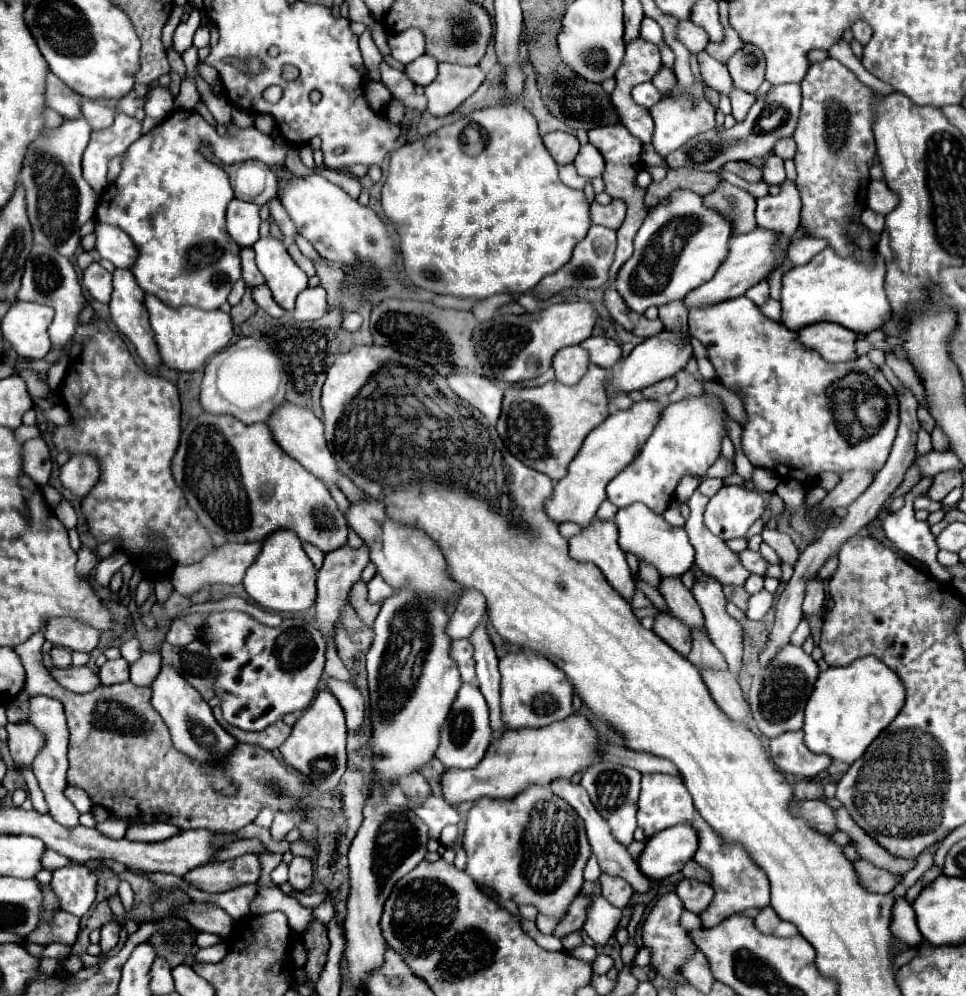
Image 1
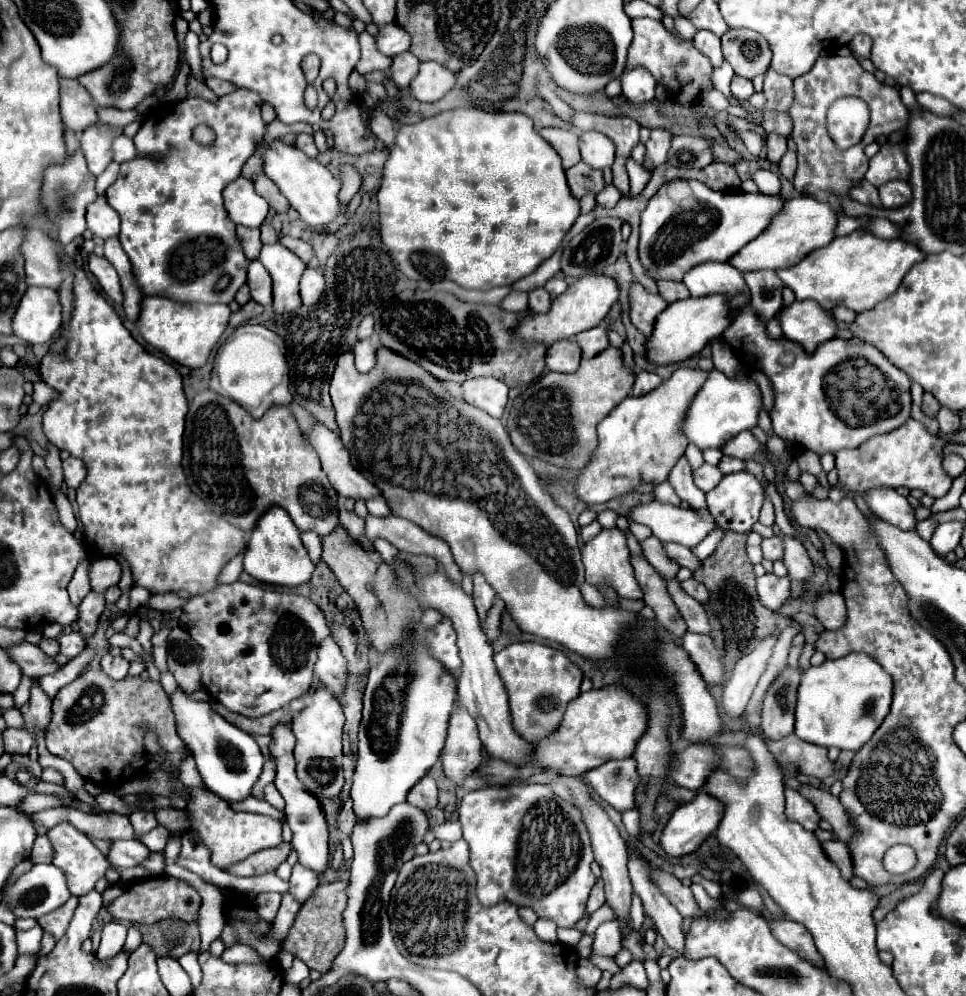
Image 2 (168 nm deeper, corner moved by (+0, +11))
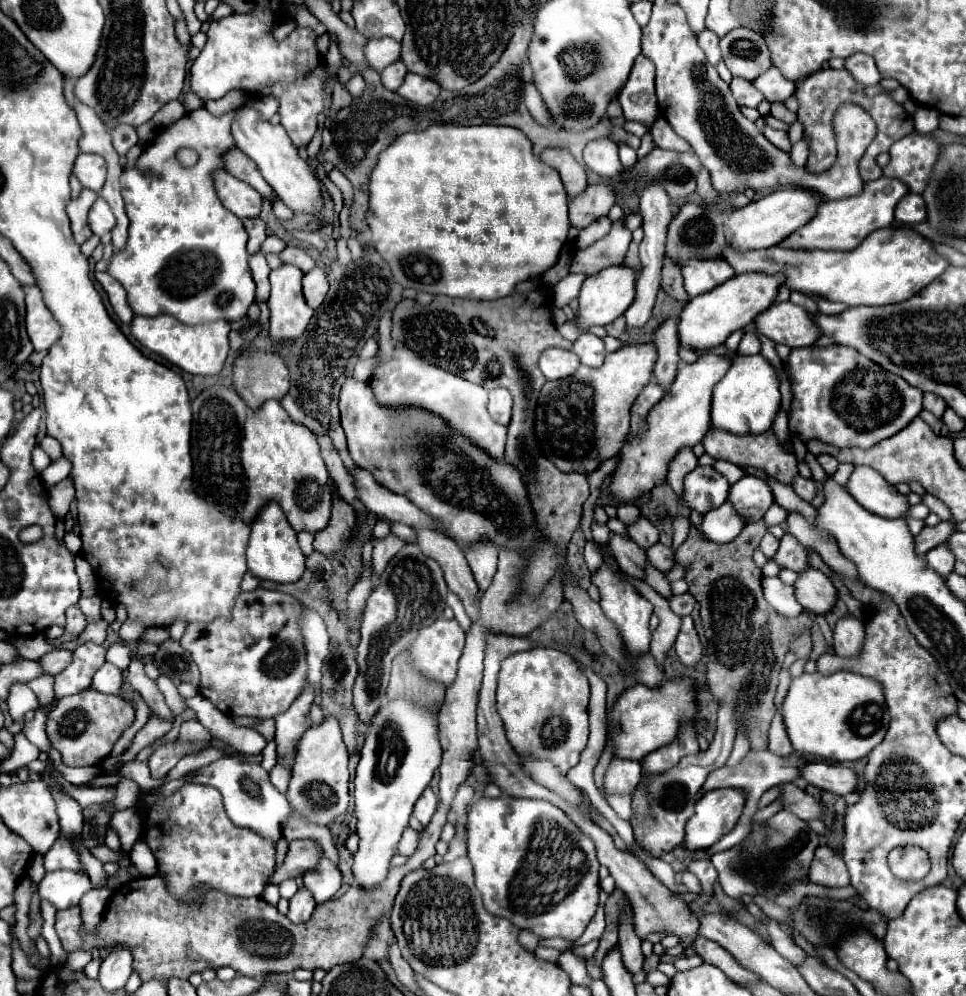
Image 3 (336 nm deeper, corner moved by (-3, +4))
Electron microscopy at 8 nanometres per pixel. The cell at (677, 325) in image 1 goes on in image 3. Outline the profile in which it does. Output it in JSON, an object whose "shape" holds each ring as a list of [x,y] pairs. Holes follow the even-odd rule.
{"shape":[[[667,257],[663,261],[663,271],[661,271],[661,289],[669,297],[673,297],[673,299],[677,299],[681,303],[687,303],[689,301],[689,295],[687,295],[687,291],[683,287],[681,269],[671,259],[667,259]]]}

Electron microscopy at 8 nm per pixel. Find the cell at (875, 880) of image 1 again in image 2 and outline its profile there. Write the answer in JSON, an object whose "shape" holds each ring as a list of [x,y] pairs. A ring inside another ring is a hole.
{"shape":[[[830,840],[830,842],[822,842],[822,850],[840,868],[842,876],[846,880],[850,880],[852,878],[852,860],[850,860],[848,846],[838,842],[838,840]]]}

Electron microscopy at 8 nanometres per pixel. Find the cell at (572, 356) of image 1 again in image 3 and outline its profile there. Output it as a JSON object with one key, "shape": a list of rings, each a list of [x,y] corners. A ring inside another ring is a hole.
{"shape":[[[545,349],[539,359],[539,369],[547,379],[563,379],[577,371],[579,357],[565,349]]]}

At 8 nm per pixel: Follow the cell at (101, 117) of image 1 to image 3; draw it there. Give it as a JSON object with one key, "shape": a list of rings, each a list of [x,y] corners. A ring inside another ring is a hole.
{"shape":[[[117,125],[115,131],[111,131],[111,137],[113,137],[113,147],[119,155],[125,155],[129,147],[137,145],[139,141],[137,127],[131,127],[131,125]]]}

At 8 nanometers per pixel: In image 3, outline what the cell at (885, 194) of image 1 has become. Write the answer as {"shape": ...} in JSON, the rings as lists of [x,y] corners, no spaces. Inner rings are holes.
{"shape":[[[907,193],[895,207],[895,221],[897,223],[921,223],[925,221],[925,203],[921,195]]]}

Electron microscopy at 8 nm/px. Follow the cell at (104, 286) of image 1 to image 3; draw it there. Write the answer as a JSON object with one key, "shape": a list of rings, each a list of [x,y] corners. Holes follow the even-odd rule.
{"shape":[[[95,273],[95,279],[103,285],[103,289],[107,291],[107,295],[109,295],[109,301],[111,301],[111,305],[113,305],[113,311],[117,313],[117,317],[123,321],[123,323],[131,323],[131,319],[133,319],[133,311],[131,311],[131,307],[129,307],[129,303],[127,303],[127,295],[125,295],[125,289],[121,287],[121,283],[117,281],[117,279],[113,279],[109,273]]]}

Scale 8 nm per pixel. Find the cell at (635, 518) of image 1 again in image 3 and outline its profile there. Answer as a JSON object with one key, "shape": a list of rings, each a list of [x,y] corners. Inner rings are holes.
{"shape":[[[723,503],[721,507],[703,513],[701,523],[693,527],[701,539],[707,539],[711,543],[729,543],[741,533],[745,523],[733,515],[733,507],[729,507],[729,503]]]}

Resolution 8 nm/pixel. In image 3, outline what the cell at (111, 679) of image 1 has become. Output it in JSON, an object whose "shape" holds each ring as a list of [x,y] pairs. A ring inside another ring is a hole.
{"shape":[[[105,661],[93,677],[93,687],[101,693],[115,695],[115,693],[119,693],[121,685],[123,685],[123,671],[109,661]]]}

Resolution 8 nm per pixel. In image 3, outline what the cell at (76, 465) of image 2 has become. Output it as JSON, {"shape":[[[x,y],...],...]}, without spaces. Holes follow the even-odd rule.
{"shape":[[[69,477],[49,489],[49,505],[57,517],[67,515],[73,499],[75,499],[75,487],[73,487],[73,481]]]}

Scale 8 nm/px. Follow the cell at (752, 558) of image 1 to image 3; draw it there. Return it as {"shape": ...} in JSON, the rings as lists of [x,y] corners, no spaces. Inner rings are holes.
{"shape":[[[785,533],[783,535],[783,539],[779,543],[779,549],[777,549],[773,561],[779,567],[791,569],[791,571],[801,571],[801,567],[807,567],[809,565],[805,547],[791,533]]]}

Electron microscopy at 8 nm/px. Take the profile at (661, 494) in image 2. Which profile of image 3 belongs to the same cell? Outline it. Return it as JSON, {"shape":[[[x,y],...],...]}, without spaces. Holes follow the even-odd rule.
{"shape":[[[673,515],[673,542],[672,549],[674,554],[676,553],[679,545],[687,539],[689,534],[689,527],[691,527],[691,523],[689,523],[689,519],[685,517],[685,515]]]}

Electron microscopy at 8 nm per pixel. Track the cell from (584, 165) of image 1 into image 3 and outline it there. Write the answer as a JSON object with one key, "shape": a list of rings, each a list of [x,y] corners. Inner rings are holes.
{"shape":[[[607,137],[589,141],[583,151],[583,161],[591,171],[605,179],[615,179],[623,169],[617,155],[617,143]]]}

